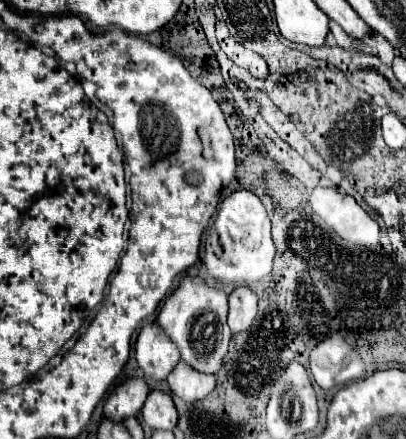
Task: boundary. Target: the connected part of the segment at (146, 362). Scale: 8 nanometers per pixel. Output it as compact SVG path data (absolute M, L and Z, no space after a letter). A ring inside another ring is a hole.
M154 322L144 326L136 340L136 360L148 378L154 382L166 380L166 376L180 362L180 352L174 342L162 332L162 328Z

